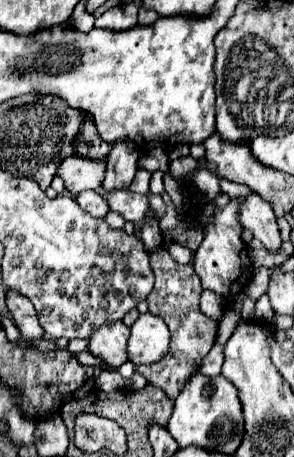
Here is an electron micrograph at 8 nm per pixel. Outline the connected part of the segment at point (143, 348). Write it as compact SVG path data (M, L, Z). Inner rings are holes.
M146 312L130 328L128 338L128 360L136 366L158 362L170 344L170 330L162 318Z

